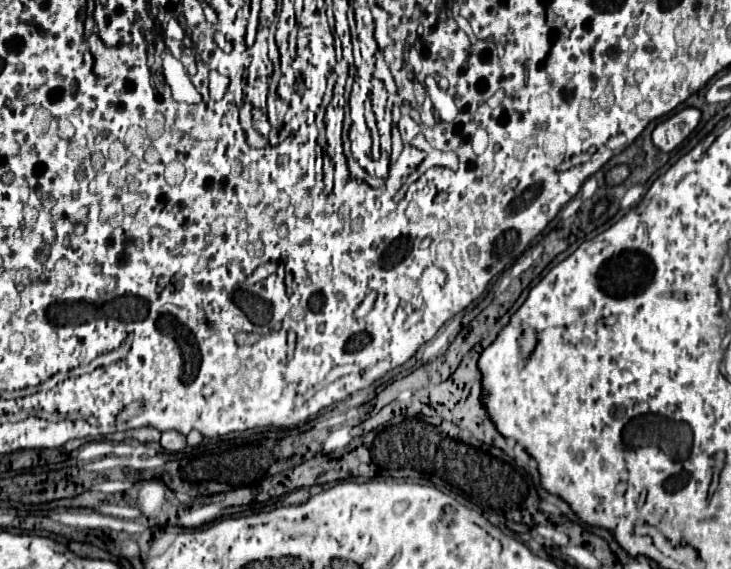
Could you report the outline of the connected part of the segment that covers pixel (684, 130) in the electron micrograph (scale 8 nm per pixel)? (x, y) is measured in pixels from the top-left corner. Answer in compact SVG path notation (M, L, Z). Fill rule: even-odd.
M692 107L682 109L656 125L656 129L652 131L652 143L662 151L672 151L696 129L698 123L700 123L698 109L692 109Z

